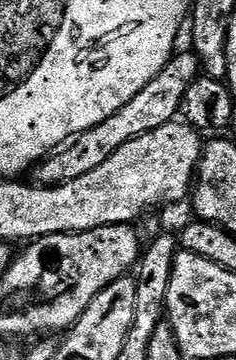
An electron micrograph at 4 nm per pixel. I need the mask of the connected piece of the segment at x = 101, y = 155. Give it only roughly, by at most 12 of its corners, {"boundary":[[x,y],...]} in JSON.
{"boundary":[[192,51],[173,60],[115,115],[35,166],[62,185],[111,159],[123,143],[180,114],[199,75]]}

